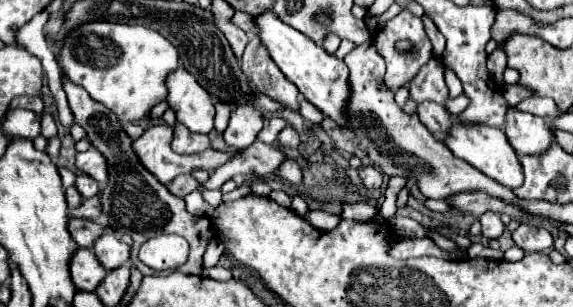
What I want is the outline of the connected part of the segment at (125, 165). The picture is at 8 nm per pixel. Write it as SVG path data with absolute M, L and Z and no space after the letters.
M64 78L64 90L66 90L66 96L68 96L68 104L70 104L70 110L74 114L74 120L78 126L82 126L88 134L88 140L92 142L92 146L106 158L106 164L108 164L108 184L102 188L100 192L100 206L102 206L102 216L108 220L108 228L114 230L114 232L124 232L124 234L130 234L134 244L132 244L132 262L136 264L136 256L138 256L138 248L150 240L152 236L156 234L178 234L182 238L188 240L190 244L190 256L188 260L176 268L176 272L182 272L182 274L202 274L202 254L206 252L208 244L212 238L216 238L216 230L200 216L192 216L186 206L184 206L184 200L182 198L176 198L168 192L168 188L164 184L160 184L160 180L156 180L156 176L152 176L142 164L140 160L136 160L136 152L132 152L132 138L122 130L120 122L116 120L116 114L112 114L104 104L92 100L88 96L88 92L84 92L84 88L72 84L70 80Z

